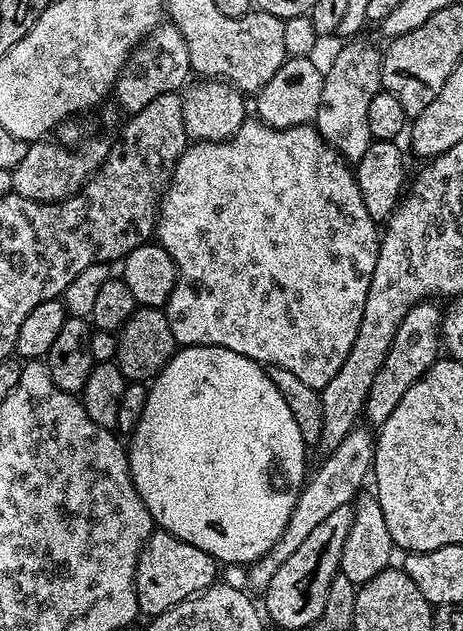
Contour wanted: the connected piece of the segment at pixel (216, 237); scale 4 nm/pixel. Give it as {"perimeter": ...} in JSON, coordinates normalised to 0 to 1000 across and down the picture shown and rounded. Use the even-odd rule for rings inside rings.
{"perimeter":[[[533,192],[479,227],[410,225],[387,249],[348,312],[335,379],[361,401],[369,401],[382,422],[387,441],[352,491],[384,547],[499,553],[553,575],[622,585],[654,604],[654,610],[687,616],[702,613],[706,604],[732,591],[732,578],[749,572],[749,559],[758,559],[758,547],[767,547],[775,509],[784,509],[784,483],[793,483],[793,458],[801,458],[810,433],[819,357],[801,338],[793,338],[793,325],[784,325],[784,306],[775,306],[765,266],[689,212],[683,200],[622,201],[603,208],[562,192]]]}

